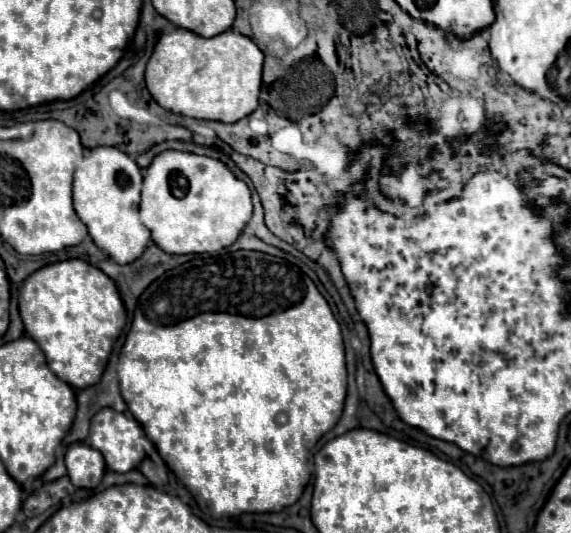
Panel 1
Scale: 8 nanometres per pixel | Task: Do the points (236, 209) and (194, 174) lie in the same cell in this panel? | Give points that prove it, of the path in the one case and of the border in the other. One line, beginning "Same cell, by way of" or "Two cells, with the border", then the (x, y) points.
Same cell, by way of (218, 187)

